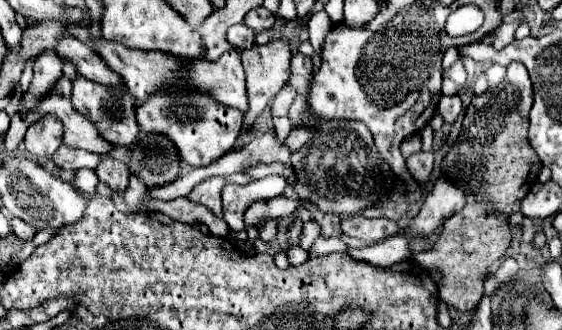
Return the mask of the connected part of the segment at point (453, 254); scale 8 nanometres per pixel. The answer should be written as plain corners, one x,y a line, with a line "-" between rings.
521,63
507,67
503,85
489,95
473,95
465,111
463,129
441,161
441,177
465,193
465,209
443,223
433,249
413,255
413,259
431,273
439,273
439,299
457,311
473,311
483,297
483,281
489,269
503,259
509,243
509,215
541,173
541,161
529,147
529,111
533,105
533,87
527,69

